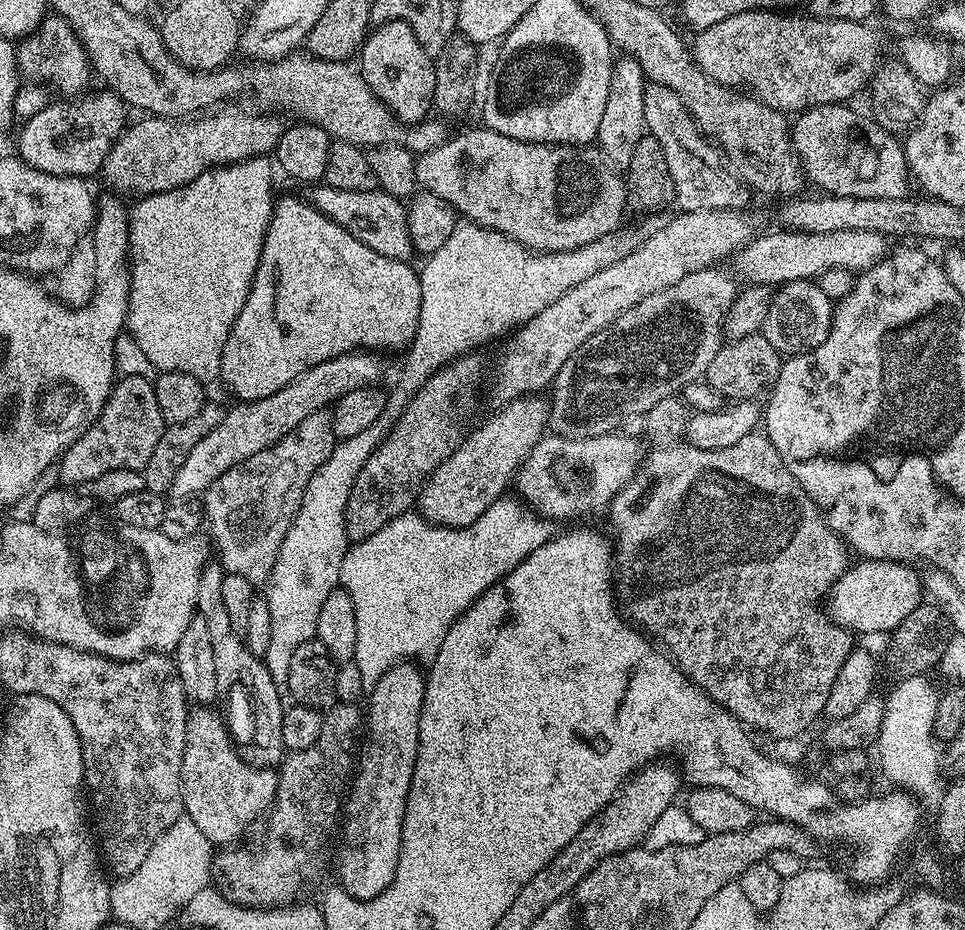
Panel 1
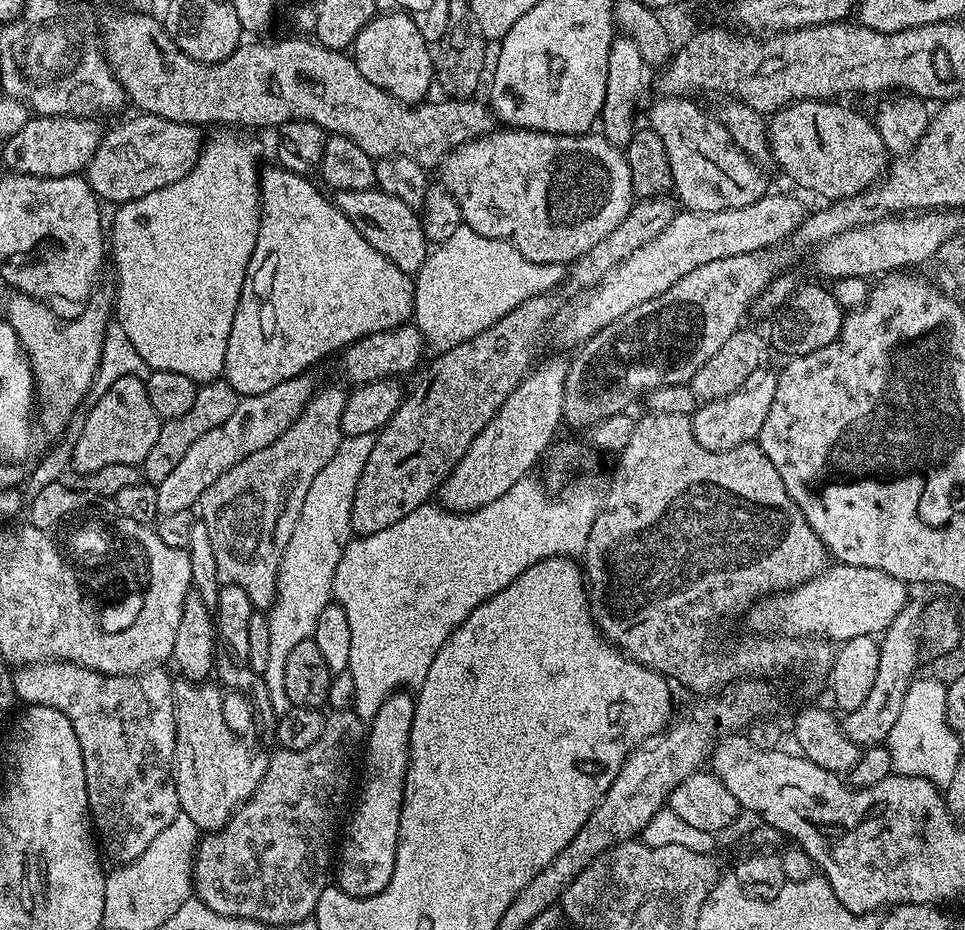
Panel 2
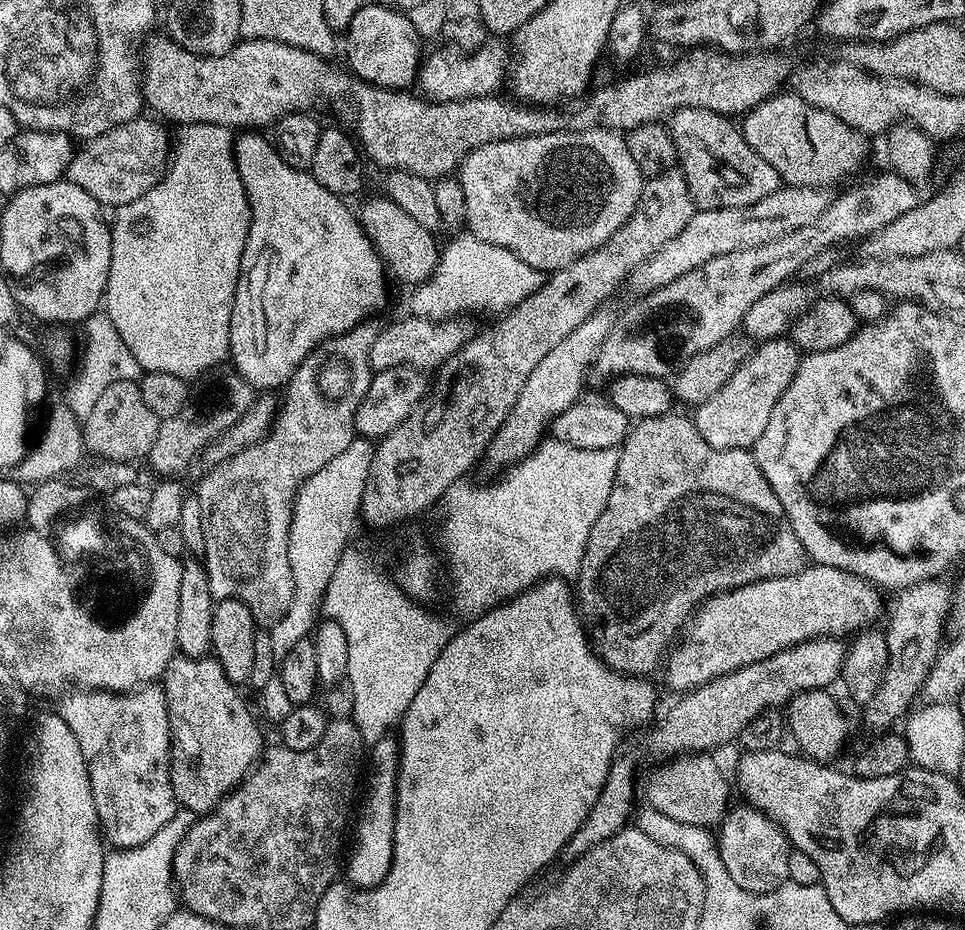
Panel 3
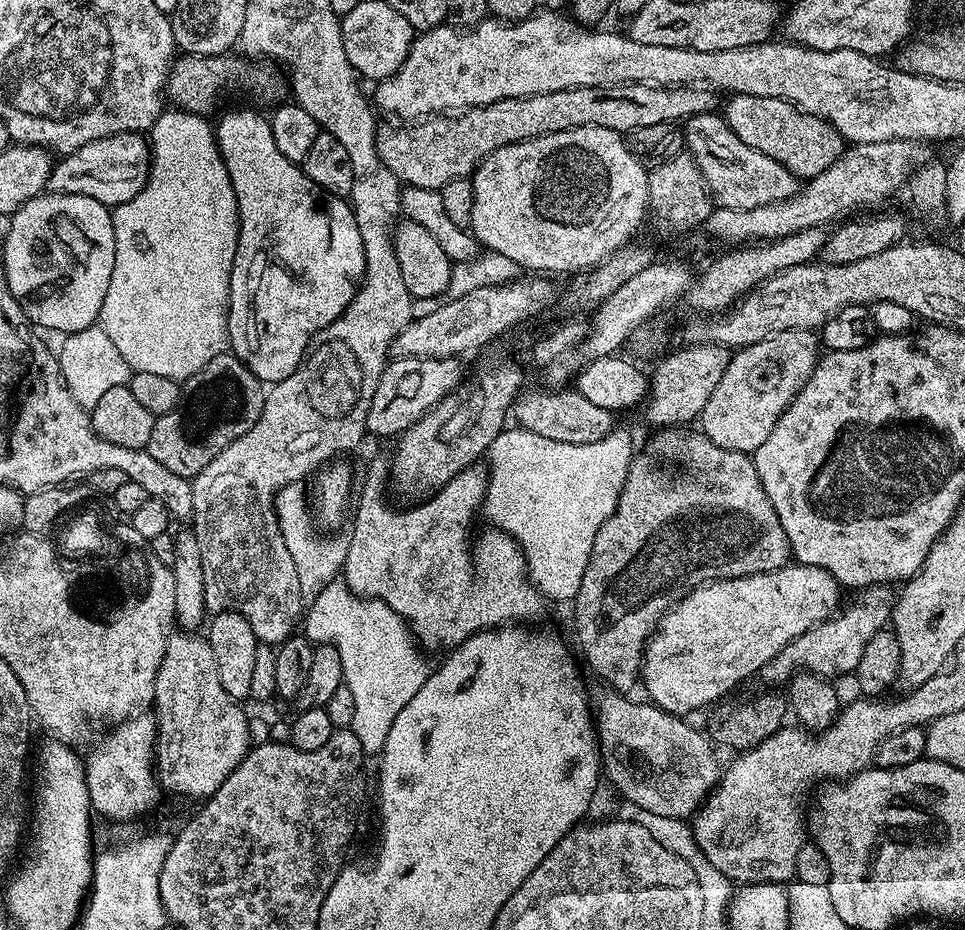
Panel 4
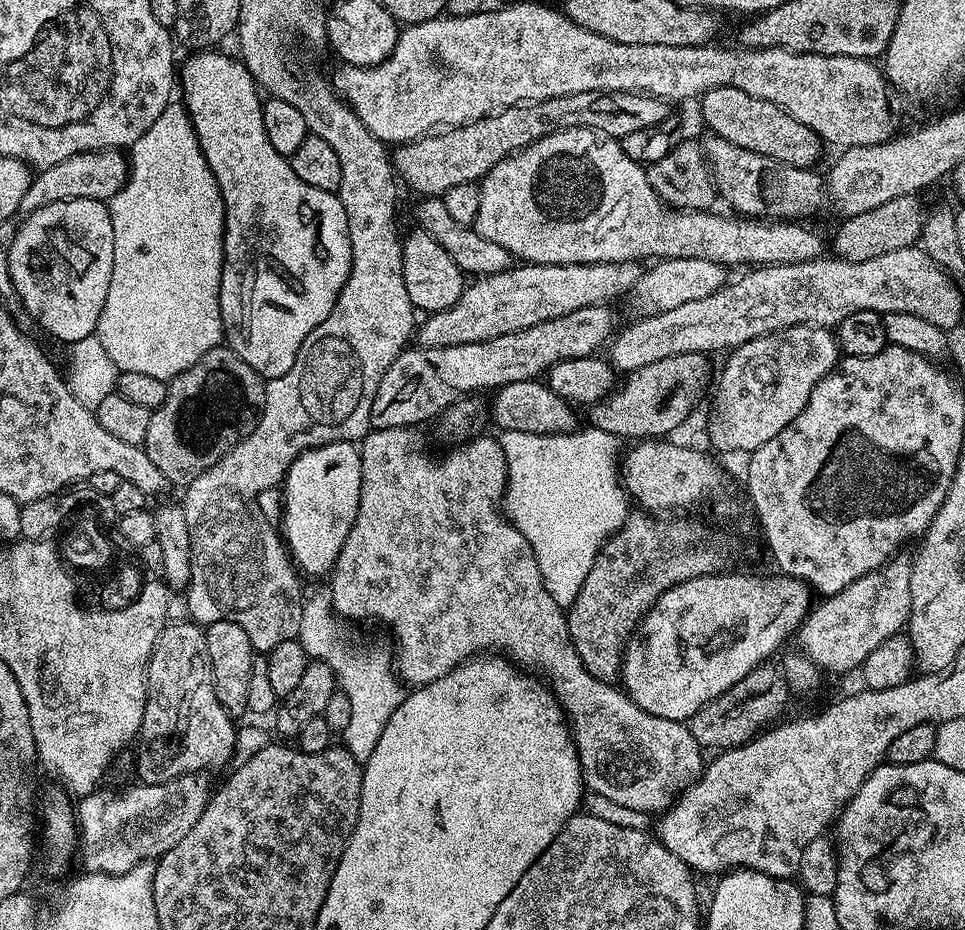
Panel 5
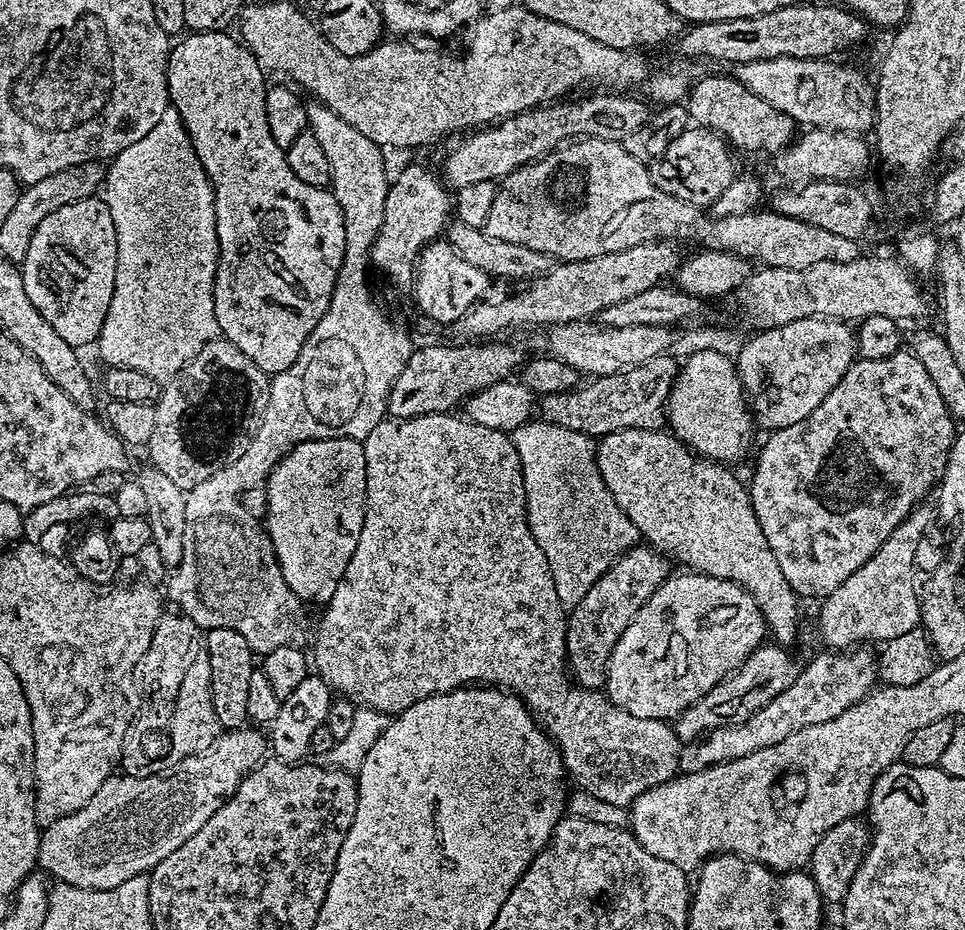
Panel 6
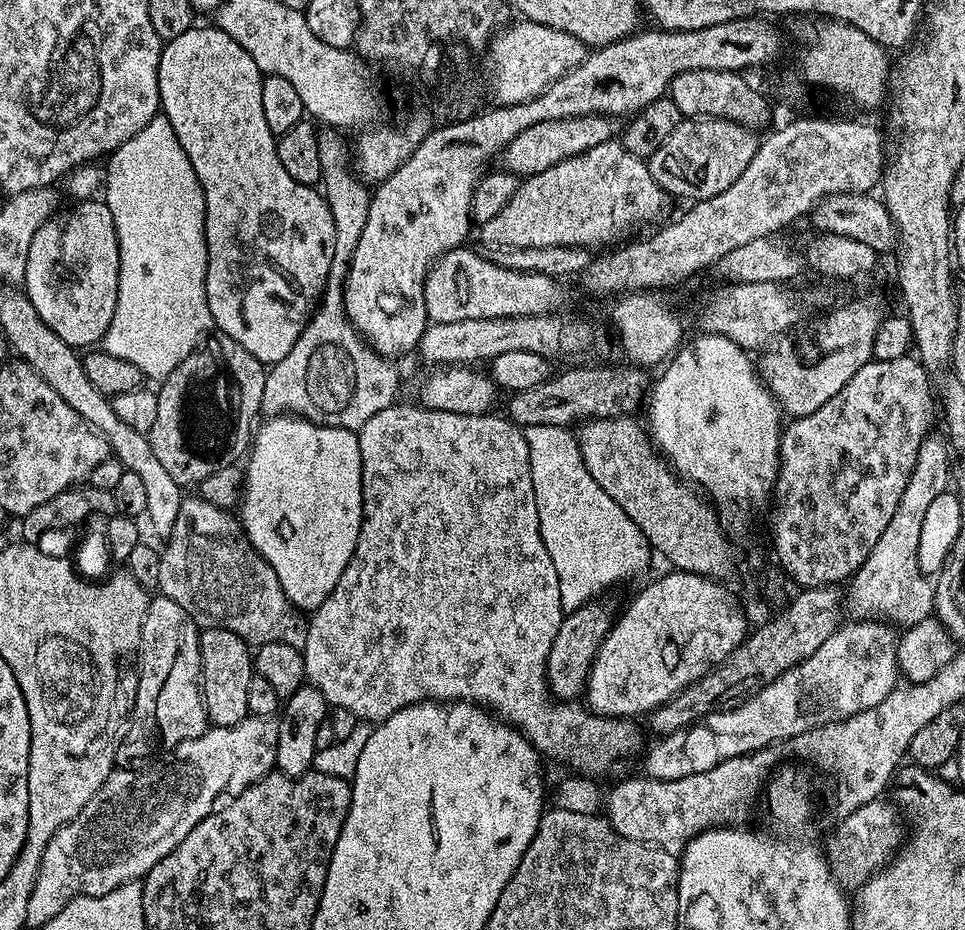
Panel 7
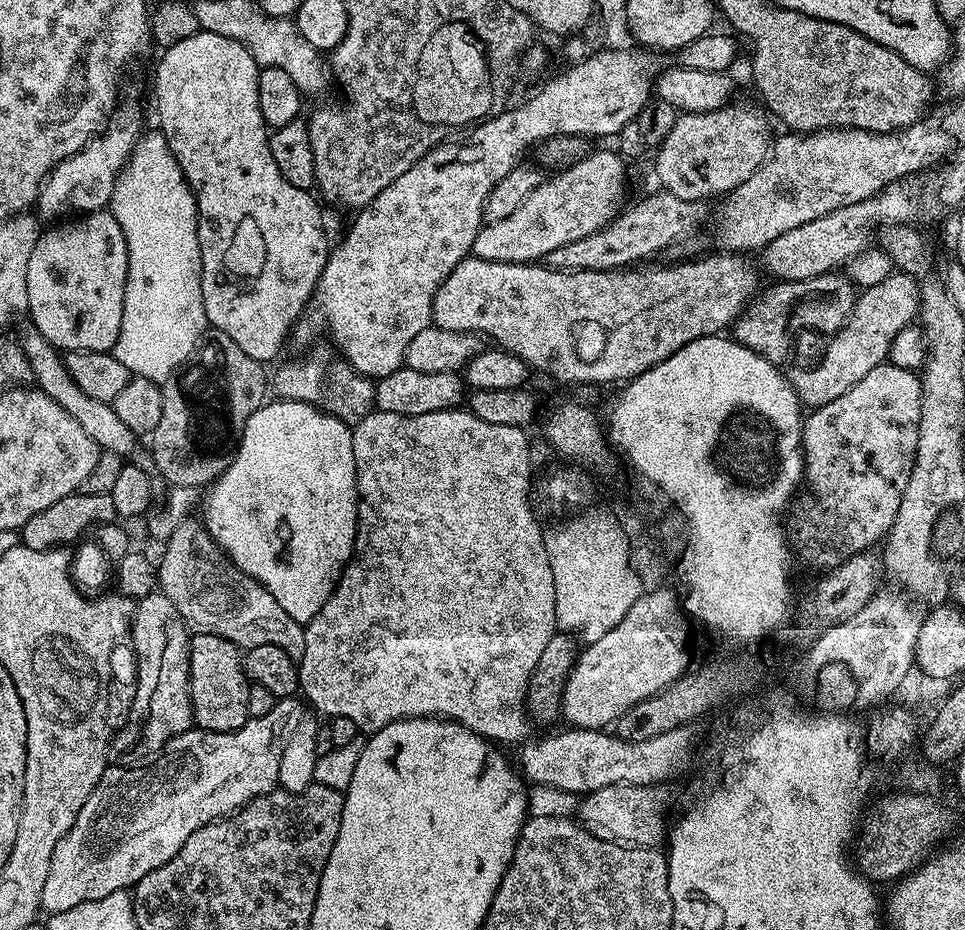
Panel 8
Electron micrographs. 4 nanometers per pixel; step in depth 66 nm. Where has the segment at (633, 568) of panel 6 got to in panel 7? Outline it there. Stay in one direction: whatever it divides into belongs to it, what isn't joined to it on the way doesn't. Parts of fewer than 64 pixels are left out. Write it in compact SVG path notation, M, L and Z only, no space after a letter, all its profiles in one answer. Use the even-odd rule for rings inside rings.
M600 602L584 604L578 610L565 615L548 659L548 691L555 699L572 702L579 697L576 696L579 692L581 695L585 691L588 672L613 623L614 616Z

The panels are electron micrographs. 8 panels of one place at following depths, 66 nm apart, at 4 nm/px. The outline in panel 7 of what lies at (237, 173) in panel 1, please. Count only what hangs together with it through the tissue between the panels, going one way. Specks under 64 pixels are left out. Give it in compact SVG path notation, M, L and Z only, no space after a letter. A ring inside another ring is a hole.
M157 114L157 116L156 116L156 117L154 117L154 118L153 118L153 119L152 119L152 120L151 120L151 121L150 121L150 122L146 122L146 126L142 126L142 130L138 130L138 134L134 134L134 138L130 138L130 142L122 142L122 146L118 146L118 147L117 147L117 148L116 148L116 150L115 150L115 152L113 152L113 153L111 153L111 155L109 155L109 156L108 156L108 157L107 157L107 160L106 160L106 163L108 163L108 172L107 172L107 168L106 168L106 175L105 175L105 176L104 176L104 177L103 177L103 180L102 180L102 200L103 200L103 203L105 203L105 204L107 204L107 206L108 206L108 209L109 209L109 210L110 210L110 214L114 214L114 230L115 230L115 231L116 231L116 233L117 233L117 234L118 234L118 254L119 254L119 255L120 255L120 269L119 269L119 270L118 270L118 302L117 302L117 303L116 303L116 305L115 305L115 306L114 306L114 316L113 316L113 317L112 317L112 318L110 318L110 326L109 326L109 327L108 327L108 329L107 329L107 330L106 330L106 334L105 334L105 335L104 335L104 339L103 339L103 341L102 341L102 348L103 348L103 351L105 351L105 352L109 352L109 353L110 353L110 354L114 354L114 358L123 358L123 359L124 359L124 360L125 360L125 362L134 362L134 366L138 366L138 370L142 370L142 374L143 374L143 375L144 375L144 377L146 377L146 378L147 378L147 379L148 379L148 380L149 380L149 381L152 381L152 380L156 380L156 381L155 381L155 382L160 382L160 381L163 381L163 379L164 379L164 377L165 377L165 376L168 376L168 375L169 375L169 374L170 374L170 373L171 373L171 372L172 372L172 371L173 371L173 370L175 370L175 369L176 369L176 367L177 367L177 366L178 366L178 365L179 365L179 364L180 364L180 363L181 363L181 362L182 362L182 361L184 361L184 359L186 359L186 357L187 357L187 356L188 356L188 355L189 355L189 354L190 354L190 353L191 353L191 352L192 352L192 351L194 351L194 349L196 349L196 348L197 348L197 346L199 346L199 345L200 345L200 342L201 342L201 340L203 340L203 339L205 339L205 337L207 337L207 336L208 336L208 335L209 335L209 332L210 332L210 329L211 329L211 328L212 328L212 327L213 327L213 322L212 322L212 315L211 315L211 314L210 314L210 306L209 306L209 305L208 305L208 303L207 303L207 302L206 302L206 266L207 266L207 265L208 265L208 251L207 251L207 250L206 250L206 230L205 230L205 229L204 229L204 223L205 223L205 222L206 222L206 202L205 202L205 201L204 201L204 195L203 195L203 194L202 194L202 186L201 186L201 185L200 185L200 183L199 183L199 182L198 182L198 174L194 174L194 166L190 166L190 158L186 158L186 150L182 150L182 142L178 142L178 134L174 134L174 126L170 126L170 122L169 122L169 121L168 121L168 120L167 120L167 118L166 118L166 117L164 117L164 115L163 115L163 114Z

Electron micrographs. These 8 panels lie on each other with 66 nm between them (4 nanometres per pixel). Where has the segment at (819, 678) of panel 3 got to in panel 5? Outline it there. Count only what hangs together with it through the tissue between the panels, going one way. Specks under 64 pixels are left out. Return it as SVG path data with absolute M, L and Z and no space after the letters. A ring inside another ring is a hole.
M897 554L879 572L866 574L858 582L850 582L846 590L821 599L821 604L809 611L798 629L799 647L804 655L825 673L852 672L855 668L857 671L886 638L905 631L910 614L911 573L912 560Z

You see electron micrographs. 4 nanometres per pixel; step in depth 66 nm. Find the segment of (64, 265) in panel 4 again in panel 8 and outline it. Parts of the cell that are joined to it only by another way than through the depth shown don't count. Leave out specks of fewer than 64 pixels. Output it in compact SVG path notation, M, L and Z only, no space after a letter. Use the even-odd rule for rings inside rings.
M110 210L90 212L77 215L75 218L56 222L49 230L41 231L38 242L34 246L34 254L30 254L30 266L26 270L26 290L28 291L28 310L31 324L40 331L42 338L46 338L61 353L66 352L111 352L118 342L118 334L122 326L122 306L126 294L126 274L128 273L128 250L126 248L126 234L122 234L122 226L118 226L118 218Z

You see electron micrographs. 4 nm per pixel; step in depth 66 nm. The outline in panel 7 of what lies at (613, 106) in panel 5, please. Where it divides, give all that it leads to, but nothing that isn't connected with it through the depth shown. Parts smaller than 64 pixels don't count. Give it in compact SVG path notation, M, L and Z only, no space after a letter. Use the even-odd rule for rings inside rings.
M579 116L569 120L538 122L526 130L522 130L522 134L518 134L518 138L514 138L514 142L510 142L504 147L503 171L513 172L514 175L521 178L542 174L542 170L550 170L550 166L554 166L558 162L582 154L606 140L613 139L618 132L616 124L615 119L606 116Z

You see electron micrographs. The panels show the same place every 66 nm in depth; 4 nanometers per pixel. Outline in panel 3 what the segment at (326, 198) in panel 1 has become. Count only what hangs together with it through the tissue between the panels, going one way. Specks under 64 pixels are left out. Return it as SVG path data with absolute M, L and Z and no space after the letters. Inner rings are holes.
M380 194L377 200L368 200L358 208L358 219L364 233L370 238L376 252L384 262L384 267L393 277L397 276L404 284L423 284L432 276L436 263L440 260L440 248L434 232L422 226L417 219L410 218L401 206Z

